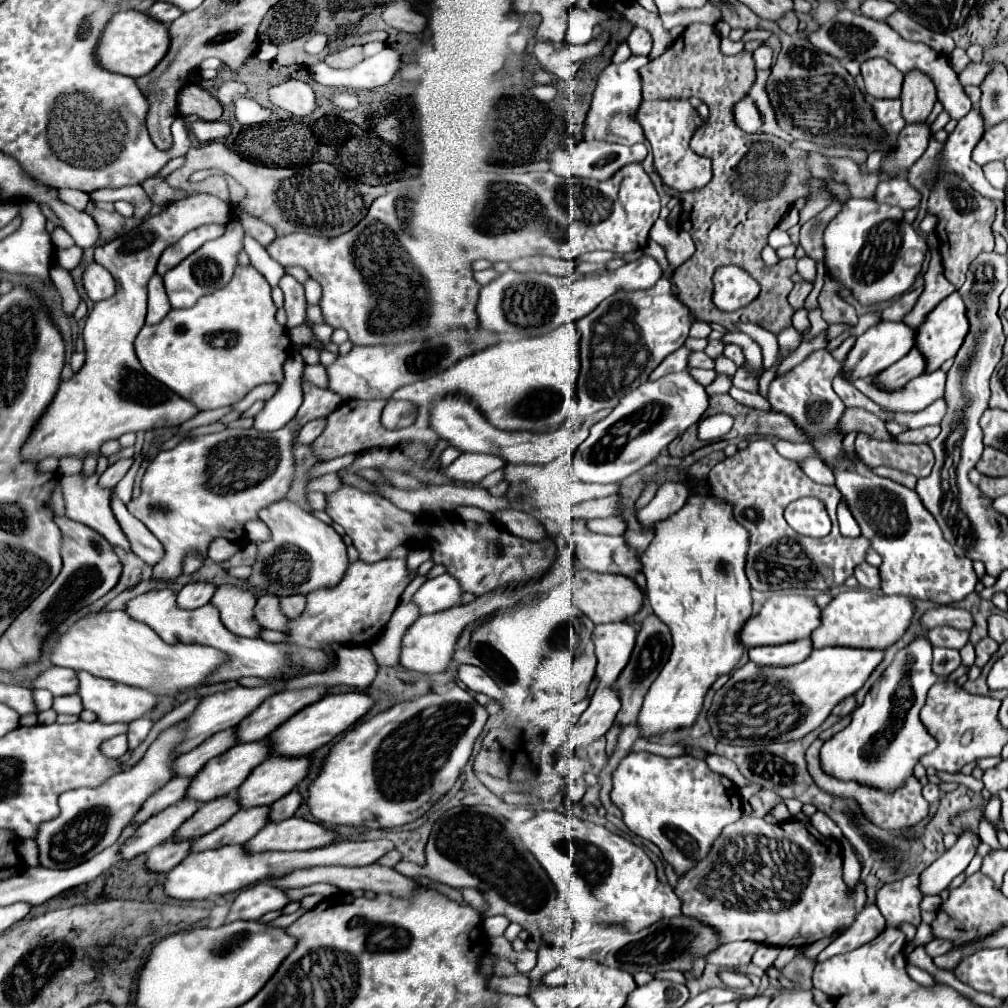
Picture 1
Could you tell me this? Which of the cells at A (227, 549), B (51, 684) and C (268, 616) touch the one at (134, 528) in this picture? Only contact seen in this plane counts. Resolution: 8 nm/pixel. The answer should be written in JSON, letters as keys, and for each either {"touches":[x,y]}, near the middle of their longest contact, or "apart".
{"A":"apart","B":"apart","C":"apart"}

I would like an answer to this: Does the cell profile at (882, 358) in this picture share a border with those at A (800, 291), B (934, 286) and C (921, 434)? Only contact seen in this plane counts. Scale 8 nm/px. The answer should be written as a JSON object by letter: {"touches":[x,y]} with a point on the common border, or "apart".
{"A":"apart","B":{"touches":[909,325]},"C":"apart"}

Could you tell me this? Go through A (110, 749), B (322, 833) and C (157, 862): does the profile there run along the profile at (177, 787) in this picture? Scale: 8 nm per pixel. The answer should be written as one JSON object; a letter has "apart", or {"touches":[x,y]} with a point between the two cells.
{"A":"apart","B":"apart","C":"apart"}

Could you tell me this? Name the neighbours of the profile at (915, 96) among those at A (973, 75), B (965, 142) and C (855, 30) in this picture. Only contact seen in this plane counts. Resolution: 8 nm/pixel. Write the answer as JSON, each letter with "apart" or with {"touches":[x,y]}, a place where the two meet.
{"A":"apart","B":"apart","C":{"touches":[928,78]}}

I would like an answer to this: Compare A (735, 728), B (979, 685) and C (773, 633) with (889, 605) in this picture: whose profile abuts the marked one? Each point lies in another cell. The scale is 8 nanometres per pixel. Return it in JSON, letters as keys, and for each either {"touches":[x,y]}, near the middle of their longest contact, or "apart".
{"A":{"touches":[849,646]},"B":"apart","C":{"touches":[819,624]}}

